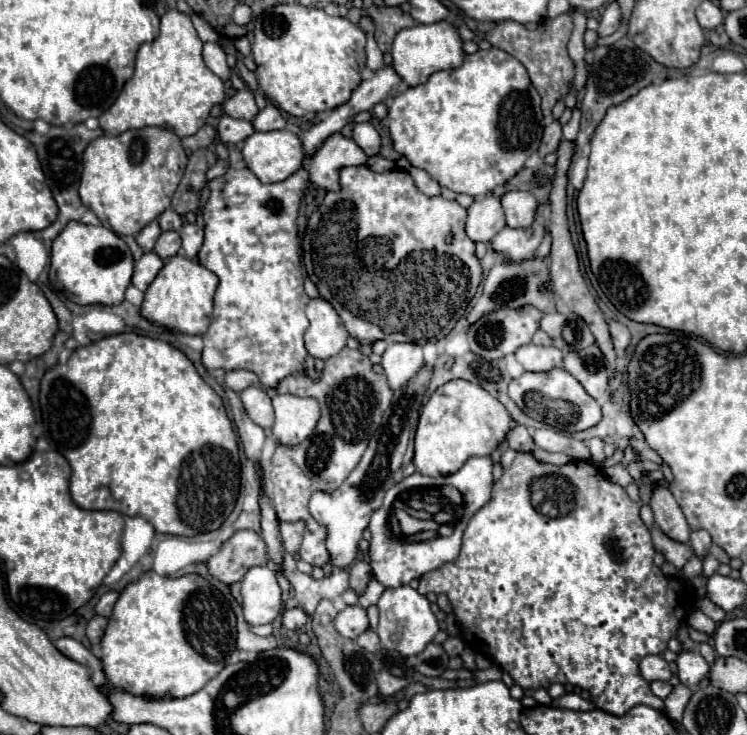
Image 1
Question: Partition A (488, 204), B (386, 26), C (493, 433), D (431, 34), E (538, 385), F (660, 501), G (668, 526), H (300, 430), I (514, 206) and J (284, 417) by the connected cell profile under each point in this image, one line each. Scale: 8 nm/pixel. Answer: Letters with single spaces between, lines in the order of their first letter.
A
B
C
D
E
F G
H J
I

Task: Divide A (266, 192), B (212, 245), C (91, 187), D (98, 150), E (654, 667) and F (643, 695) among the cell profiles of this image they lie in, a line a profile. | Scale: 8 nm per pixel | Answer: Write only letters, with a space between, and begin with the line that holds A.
A B
C D
E
F

